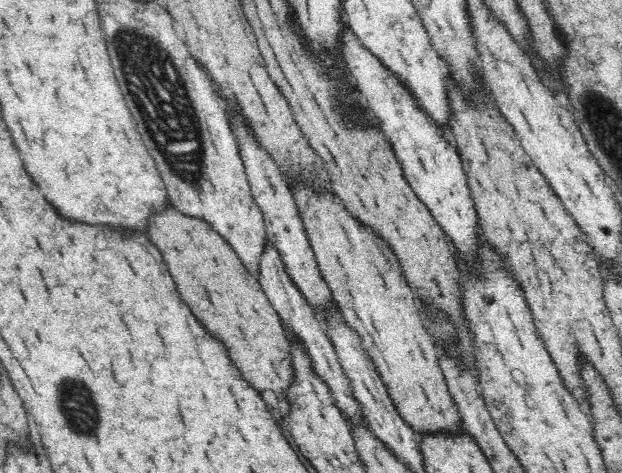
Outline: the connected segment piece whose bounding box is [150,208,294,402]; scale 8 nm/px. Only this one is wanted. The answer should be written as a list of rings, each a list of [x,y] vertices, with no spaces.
[[[176,208],[150,218],[150,240],[162,252],[180,298],[204,328],[226,346],[242,378],[258,392],[272,388],[278,400],[286,402],[286,388],[294,380],[292,345],[259,278],[249,273],[230,243],[207,222],[182,216]]]

